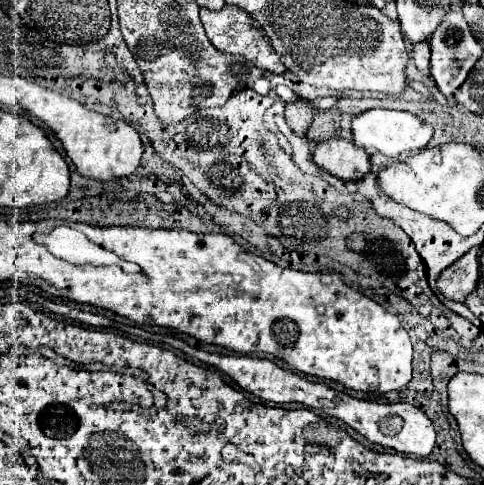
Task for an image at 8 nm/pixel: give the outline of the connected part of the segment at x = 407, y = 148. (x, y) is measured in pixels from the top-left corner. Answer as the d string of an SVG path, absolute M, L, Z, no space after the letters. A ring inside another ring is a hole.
M366 110L362 114L358 114L352 120L352 132L354 132L354 144L360 148L374 148L386 156L398 158L402 154L416 154L420 150L426 148L426 144L432 140L432 126L426 124L424 120L420 120L418 116L410 114L410 112L398 112L398 110Z

